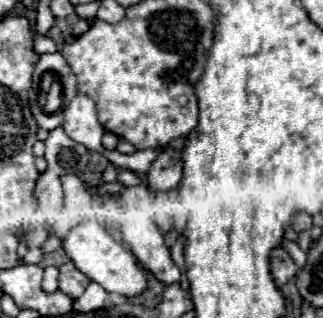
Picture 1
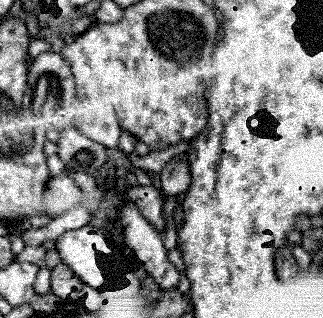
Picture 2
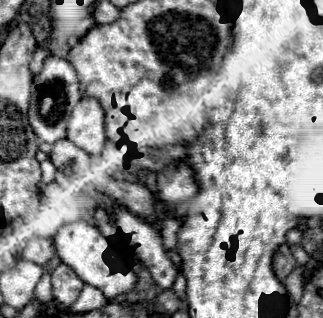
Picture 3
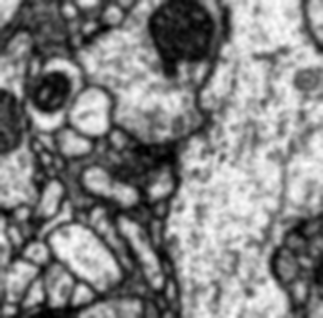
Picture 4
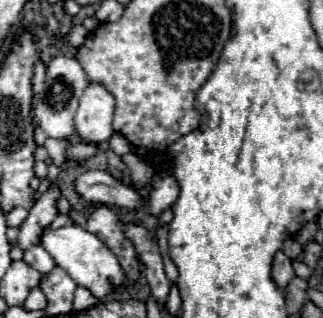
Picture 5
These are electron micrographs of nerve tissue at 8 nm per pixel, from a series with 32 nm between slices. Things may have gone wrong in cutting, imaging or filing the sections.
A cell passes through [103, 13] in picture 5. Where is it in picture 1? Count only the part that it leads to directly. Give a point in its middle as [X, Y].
[110, 11]

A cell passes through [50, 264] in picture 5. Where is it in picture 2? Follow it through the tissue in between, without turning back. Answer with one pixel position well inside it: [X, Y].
[34, 255]

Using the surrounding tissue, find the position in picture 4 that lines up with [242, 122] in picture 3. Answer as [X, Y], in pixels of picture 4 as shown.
[238, 122]

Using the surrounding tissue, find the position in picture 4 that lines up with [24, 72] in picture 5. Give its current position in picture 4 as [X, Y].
[17, 72]

